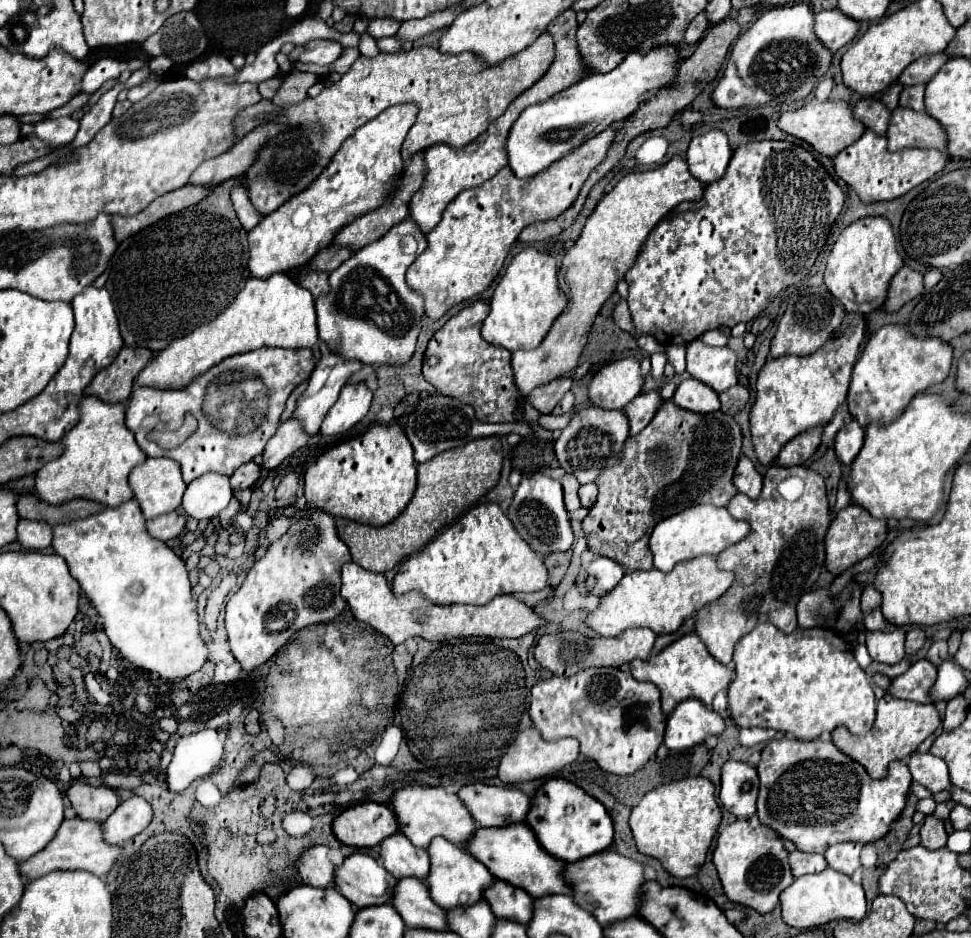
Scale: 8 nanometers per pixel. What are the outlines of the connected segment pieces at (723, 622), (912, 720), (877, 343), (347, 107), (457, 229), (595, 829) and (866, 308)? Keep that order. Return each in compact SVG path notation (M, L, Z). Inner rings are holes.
M771 465L765 473L763 479L763 489L757 499L749 499L747 495L737 493L731 501L729 507L731 515L735 519L743 519L751 525L751 533L735 543L733 547L727 547L723 553L717 557L717 565L727 571L735 571L735 583L725 593L717 603L711 603L709 607L703 607L695 621L697 621L697 635L701 641L707 645L709 653L723 665L729 665L733 659L733 649L741 637L751 633L759 623L763 621L773 621L781 631L791 633L797 629L797 613L795 607L801 599L803 593L811 591L813 583L817 581L821 567L825 563L825 535L831 523L831 513L829 513L829 501L825 493L825 479L803 465L797 467L779 467Z
M885 695L877 703L877 719L869 733L865 735L851 735L847 727L837 727L831 737L837 749L857 759L873 779L883 779L887 775L887 767L891 761L909 757L929 735L933 735L941 727L941 715L937 713L935 705L923 705L907 699L897 699Z
M905 325L881 327L867 341L861 357L853 367L847 393L849 413L863 429L871 423L893 423L917 393L923 393L935 383L941 383L949 375L951 361L953 349L941 339L917 339L905 331Z
M543 33L527 49L501 61L497 67L485 67L481 59L471 53L447 55L429 47L415 47L399 53L381 51L375 57L361 55L337 83L323 89L317 97L307 97L297 105L281 107L279 113L265 115L267 123L289 127L289 133L267 139L257 151L253 165L245 171L249 201L261 217L277 211L323 173L357 127L393 105L413 103L419 107L411 127L411 141L405 141L401 149L403 161L409 161L415 153L429 149L435 143L445 143L453 149L463 147L477 139L489 123L505 113L517 95L529 89L545 73L549 59L553 59L553 39L549 33Z
M607 127L533 179L517 179L509 167L503 167L483 185L461 191L447 205L439 225L427 235L427 249L413 261L405 275L407 285L425 299L425 315L439 319L453 305L483 293L499 275L509 247L523 227L533 221L553 219L571 207L589 173L605 159L615 133L615 129Z
M549 779L537 791L533 811L529 811L529 827L537 835L541 847L565 863L585 859L613 845L613 821L605 807L567 779Z
M863 217L853 221L837 237L825 269L825 285L847 311L871 313L883 307L893 275L903 267L903 257L897 253L895 233L885 217Z

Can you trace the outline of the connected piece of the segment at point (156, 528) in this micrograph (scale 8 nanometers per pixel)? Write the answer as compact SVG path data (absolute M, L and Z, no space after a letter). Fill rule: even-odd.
M171 511L171 513L165 513L157 519L151 519L147 521L147 533L153 537L153 539L159 539L163 543L175 539L185 527L185 517L177 511Z

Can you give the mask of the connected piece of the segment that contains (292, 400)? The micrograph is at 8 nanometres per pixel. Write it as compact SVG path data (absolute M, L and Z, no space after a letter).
M303 381L301 385L297 385L297 389L291 393L291 397L287 399L286 407L281 415L279 425L292 417L293 411L295 410L297 397L299 397L299 395L305 391L305 387L307 387L307 381Z

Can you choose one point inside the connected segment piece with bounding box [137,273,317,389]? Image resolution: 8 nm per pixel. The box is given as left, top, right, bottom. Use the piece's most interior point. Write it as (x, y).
(275, 312)

